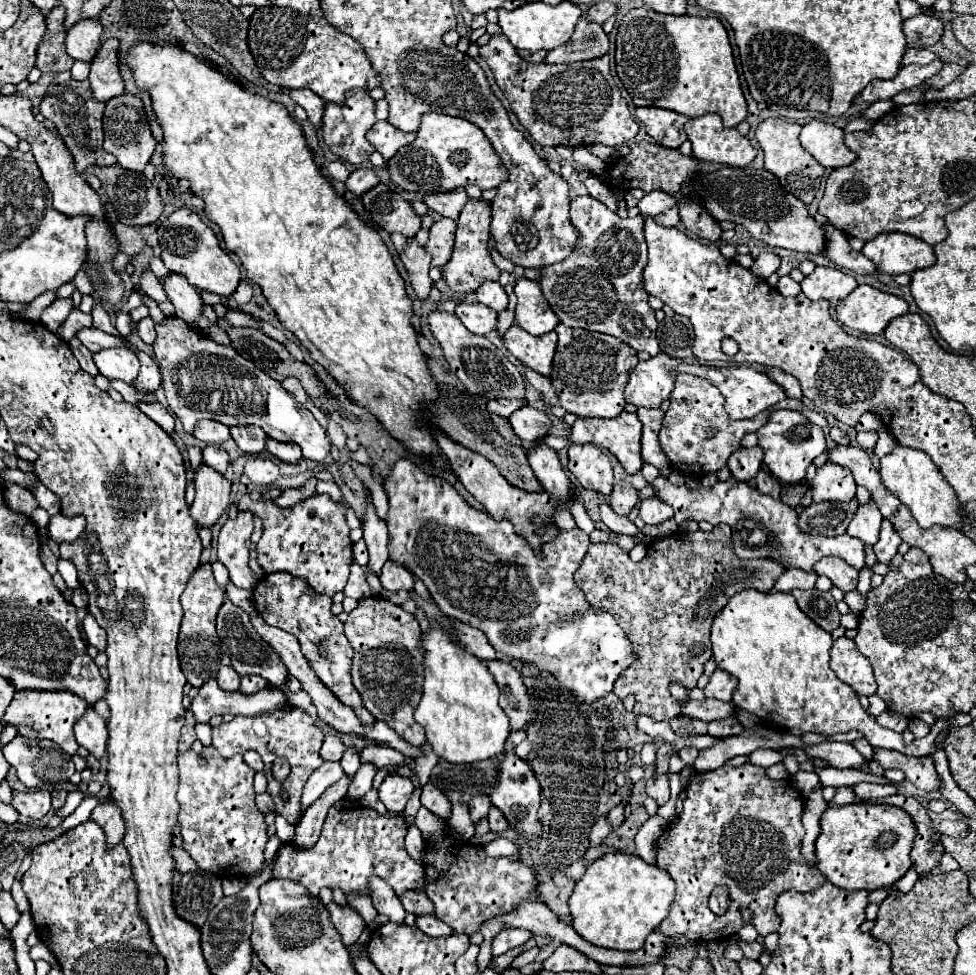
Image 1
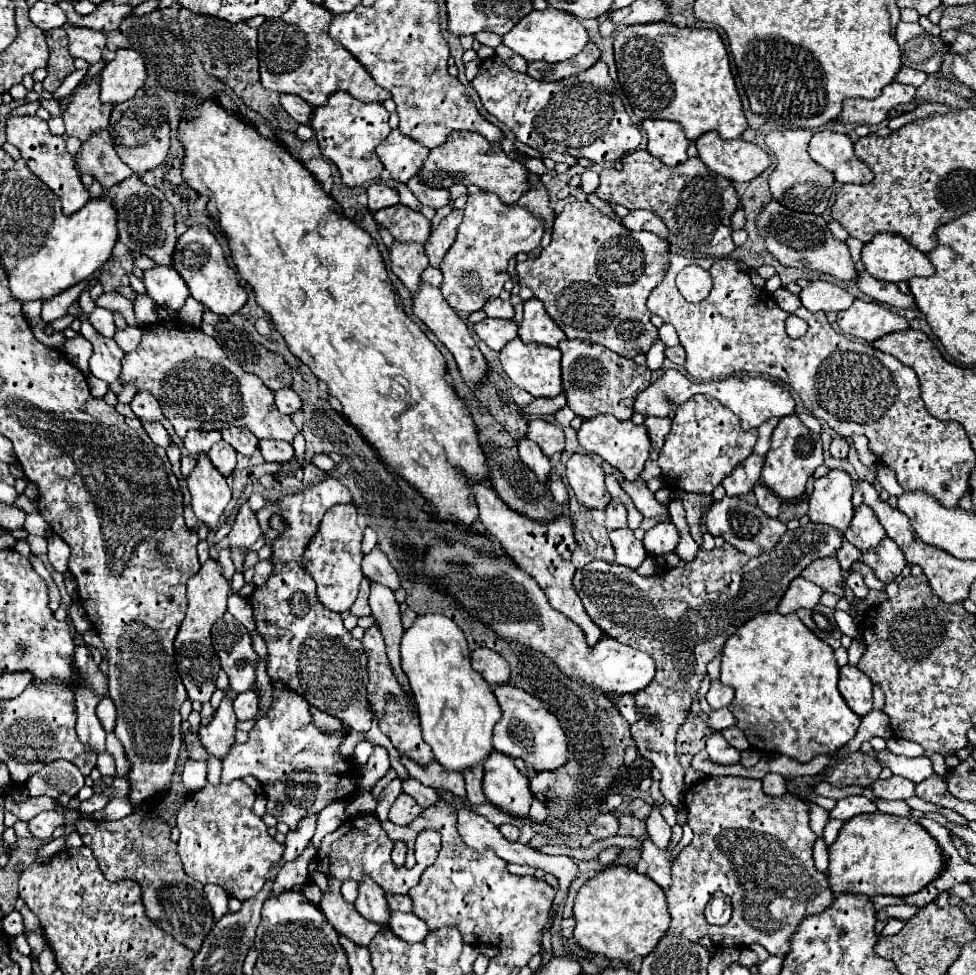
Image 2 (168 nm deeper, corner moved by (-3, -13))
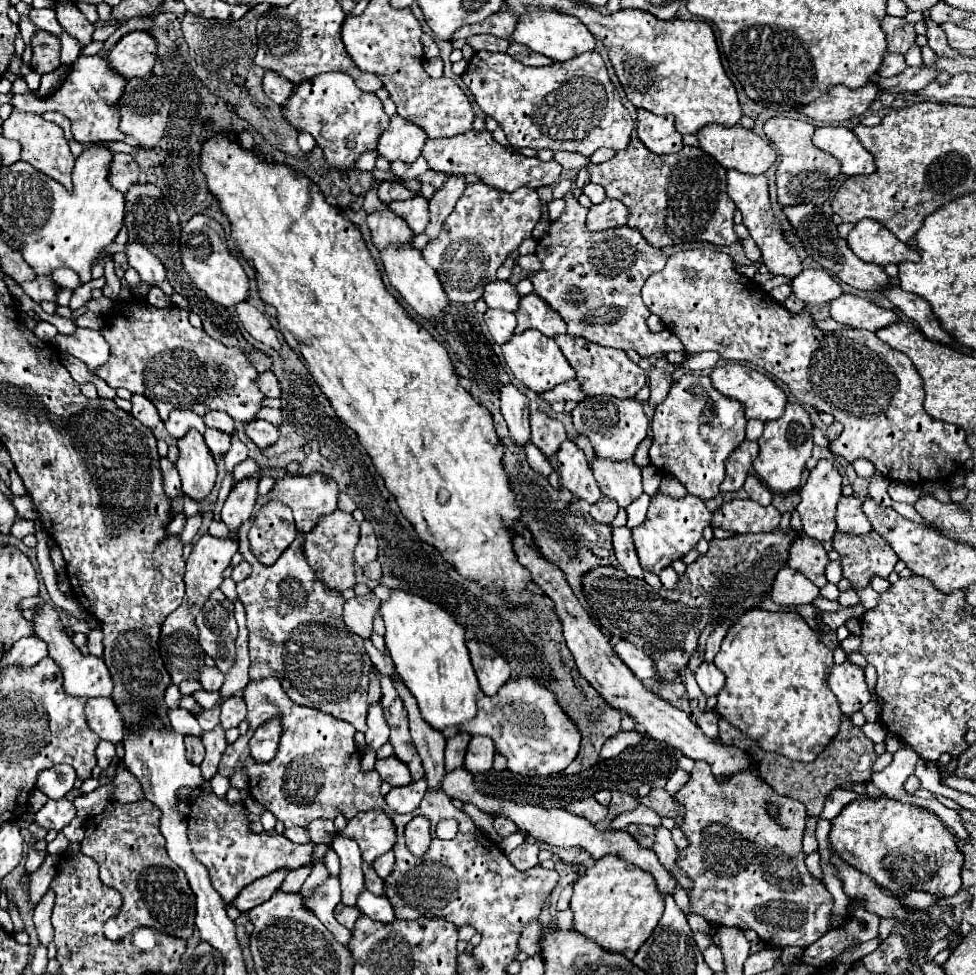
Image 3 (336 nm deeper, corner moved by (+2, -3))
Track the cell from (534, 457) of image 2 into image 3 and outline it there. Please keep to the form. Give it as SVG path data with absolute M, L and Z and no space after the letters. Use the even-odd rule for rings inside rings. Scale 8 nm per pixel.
M515 385L501 387L501 413L509 425L511 437L521 447L525 447L525 443L531 441L527 407L529 407L529 399Z

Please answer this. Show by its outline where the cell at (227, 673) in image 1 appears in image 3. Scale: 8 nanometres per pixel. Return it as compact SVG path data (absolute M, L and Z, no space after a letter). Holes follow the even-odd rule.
M219 723L215 729L211 731L203 731L201 735L201 741L207 749L205 753L205 759L201 763L201 771L205 775L205 779L211 779L211 775L217 773L217 765L225 753L225 747L227 747L227 739L225 739L225 729L223 725Z

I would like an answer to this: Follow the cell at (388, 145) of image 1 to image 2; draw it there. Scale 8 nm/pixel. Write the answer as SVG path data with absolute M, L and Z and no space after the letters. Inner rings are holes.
M392 129L386 141L376 147L376 155L384 169L388 169L392 179L398 183L406 183L410 177L414 177L428 153L430 151L422 143L406 137L400 133L400 129Z

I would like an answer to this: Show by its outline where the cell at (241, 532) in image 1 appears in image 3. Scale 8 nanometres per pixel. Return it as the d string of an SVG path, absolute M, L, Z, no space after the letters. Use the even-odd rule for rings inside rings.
M241 479L233 485L223 509L221 519L229 531L237 533L239 527L251 517L253 505L257 499L257 479Z

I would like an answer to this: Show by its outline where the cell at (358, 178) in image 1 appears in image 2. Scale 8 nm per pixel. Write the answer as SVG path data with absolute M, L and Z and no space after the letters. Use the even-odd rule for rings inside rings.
M372 183L368 187L366 195L368 195L368 209L370 211L380 211L380 209L386 209L386 207L400 203L398 191L388 185L382 185L382 183Z

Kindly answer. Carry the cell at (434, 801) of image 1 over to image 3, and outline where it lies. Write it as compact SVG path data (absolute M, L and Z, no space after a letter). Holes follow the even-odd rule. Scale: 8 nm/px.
M395 755L387 757L387 759L381 759L375 763L375 769L379 771L381 779L391 783L391 787L397 787L397 785L407 785L411 781L411 773L409 773L409 767L405 767L405 763L401 763Z

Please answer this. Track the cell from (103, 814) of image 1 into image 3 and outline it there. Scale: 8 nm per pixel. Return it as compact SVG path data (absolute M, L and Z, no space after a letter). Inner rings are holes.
M145 799L133 803L113 801L104 812L84 823L81 853L97 861L101 881L117 889L125 899L121 913L105 923L105 937L109 939L121 939L141 925L185 941L195 931L195 895L181 867L177 867L165 851L165 837L159 831L159 823L159 807L153 807L153 803Z

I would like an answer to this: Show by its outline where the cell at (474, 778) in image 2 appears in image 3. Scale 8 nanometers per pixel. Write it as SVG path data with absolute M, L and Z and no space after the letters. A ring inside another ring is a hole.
M459 731L455 737L447 739L447 749L445 749L445 769L447 771L455 771L463 767L469 741L471 741L471 735L465 731Z

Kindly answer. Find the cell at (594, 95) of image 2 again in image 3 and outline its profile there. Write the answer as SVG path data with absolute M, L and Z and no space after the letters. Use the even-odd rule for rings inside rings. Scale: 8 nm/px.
M477 51L463 73L463 81L481 111L499 123L513 147L577 151L591 157L601 147L619 151L629 145L633 117L623 107L597 51L549 67L525 67L507 53Z

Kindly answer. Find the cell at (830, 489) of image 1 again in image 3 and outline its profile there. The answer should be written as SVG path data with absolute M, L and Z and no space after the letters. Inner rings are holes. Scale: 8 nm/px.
M821 459L817 467L811 469L799 495L801 503L797 505L797 511L801 515L805 535L819 541L831 541L837 531L835 509L841 499L841 475L837 467L831 461Z

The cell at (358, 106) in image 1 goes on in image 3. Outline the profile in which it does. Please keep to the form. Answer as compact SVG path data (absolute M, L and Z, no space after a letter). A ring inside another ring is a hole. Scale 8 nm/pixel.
M325 73L295 85L289 103L283 107L289 123L297 131L311 133L323 149L327 163L337 171L355 169L357 159L367 151L375 151L379 135L389 127L389 117L383 111L381 99L375 93L361 91L353 77L343 73Z

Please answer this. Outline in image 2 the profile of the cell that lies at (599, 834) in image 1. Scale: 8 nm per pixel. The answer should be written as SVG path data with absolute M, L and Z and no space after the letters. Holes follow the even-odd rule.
M602 813L598 815L590 825L588 825L588 833L594 839L608 839L614 837L618 831L618 819L614 817L614 813Z

